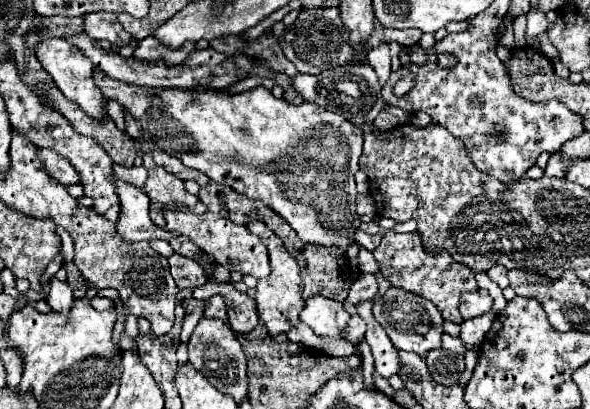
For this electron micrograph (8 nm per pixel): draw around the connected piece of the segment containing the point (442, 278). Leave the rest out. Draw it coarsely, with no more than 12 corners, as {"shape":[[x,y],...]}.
{"shape":[[385,232],[373,256],[393,286],[463,322],[471,268],[429,254],[417,232]]}

